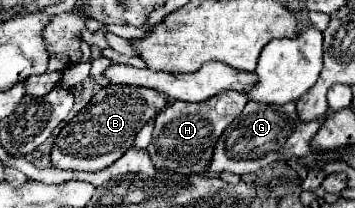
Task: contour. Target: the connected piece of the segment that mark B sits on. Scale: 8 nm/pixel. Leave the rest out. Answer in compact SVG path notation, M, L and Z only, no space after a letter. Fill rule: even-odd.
M108 85L102 87L86 105L84 113L70 119L58 133L52 147L52 169L62 171L102 171L110 167L136 139L144 123L166 107L168 99L146 87L136 85Z

